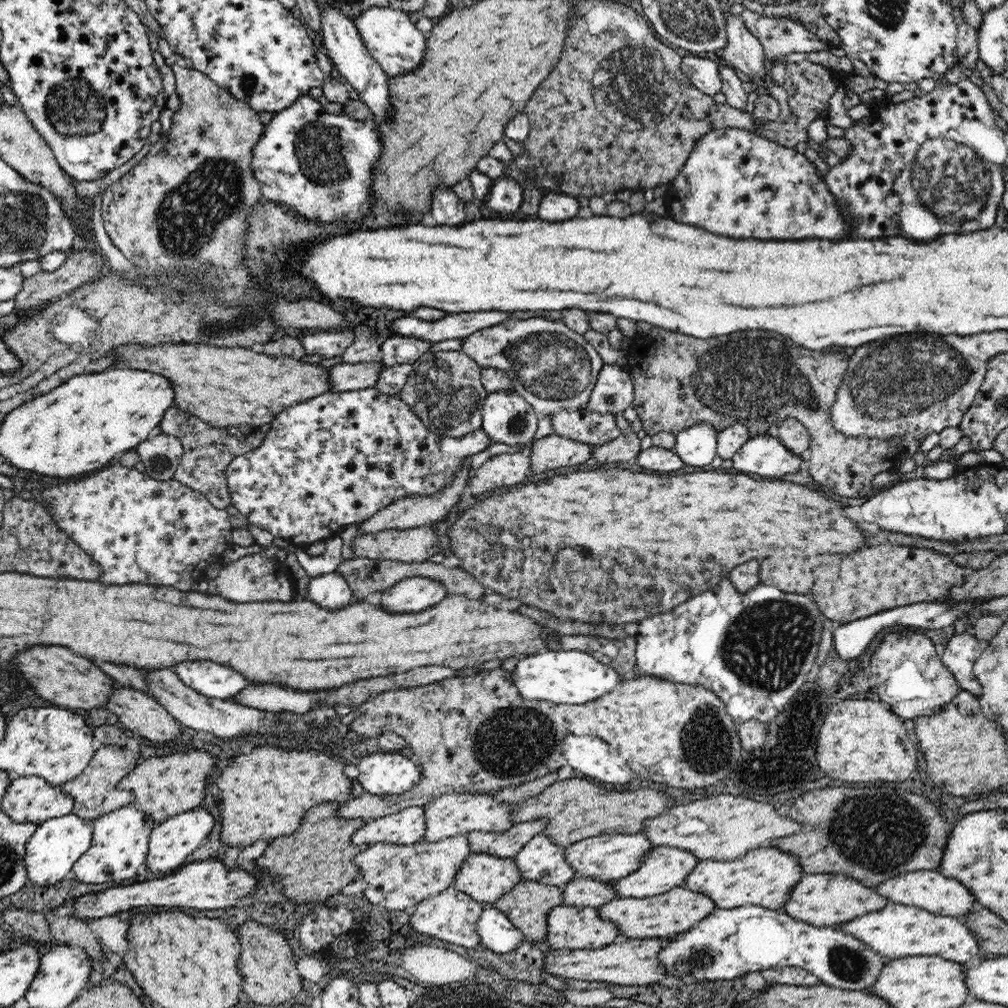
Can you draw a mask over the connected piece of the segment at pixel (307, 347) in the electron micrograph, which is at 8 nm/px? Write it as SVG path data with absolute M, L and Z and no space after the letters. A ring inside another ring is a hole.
M308 331L300 337L300 343L306 354L319 354L321 358L332 358L332 356L341 356L353 343L355 337L352 331Z

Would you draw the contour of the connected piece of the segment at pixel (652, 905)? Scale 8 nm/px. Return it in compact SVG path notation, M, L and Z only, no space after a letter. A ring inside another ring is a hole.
M682 887L666 890L656 896L646 898L616 898L596 906L600 918L614 923L618 927L618 937L621 940L662 939L686 932L702 918L711 914L717 908L716 903L708 896L692 892Z

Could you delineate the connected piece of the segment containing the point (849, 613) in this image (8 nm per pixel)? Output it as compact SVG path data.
M876 546L876 548L864 548L856 554L852 554L848 560L844 560L840 554L834 556L818 556L818 564L814 564L814 576L816 582L812 586L813 600L816 600L818 610L831 622L842 625L850 620L866 618L868 614L876 614L882 610L890 610L896 606L908 606L916 602L934 602L948 594L950 588L960 586L965 582L965 575L969 569L965 566L952 563L951 553L942 555L942 552L923 548L908 548L908 546Z

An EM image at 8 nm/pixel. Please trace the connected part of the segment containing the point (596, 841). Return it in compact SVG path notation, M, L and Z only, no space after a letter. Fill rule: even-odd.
M642 832L633 835L602 835L578 840L578 842L564 847L564 856L566 863L574 869L577 877L584 879L590 877L594 881L608 883L634 872L638 868L638 864L642 862L642 856L646 852L650 852L650 848L652 848L652 844Z

